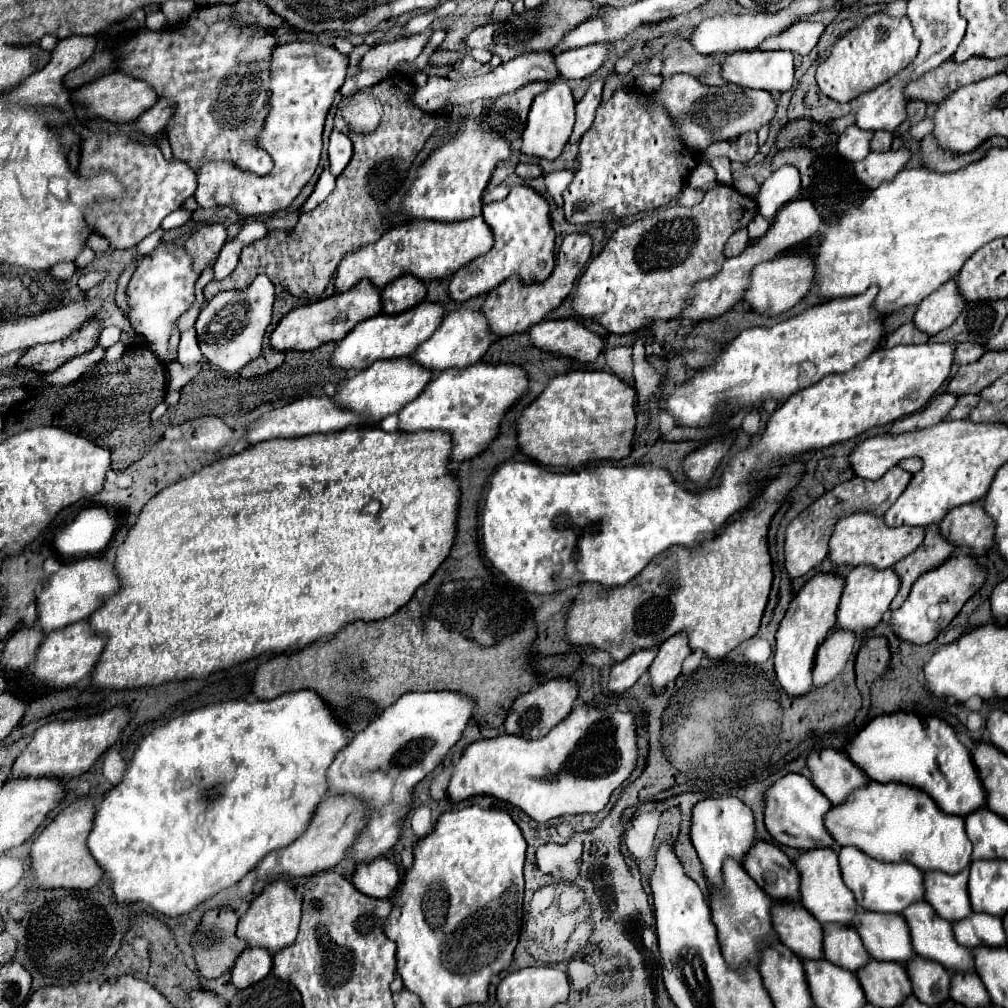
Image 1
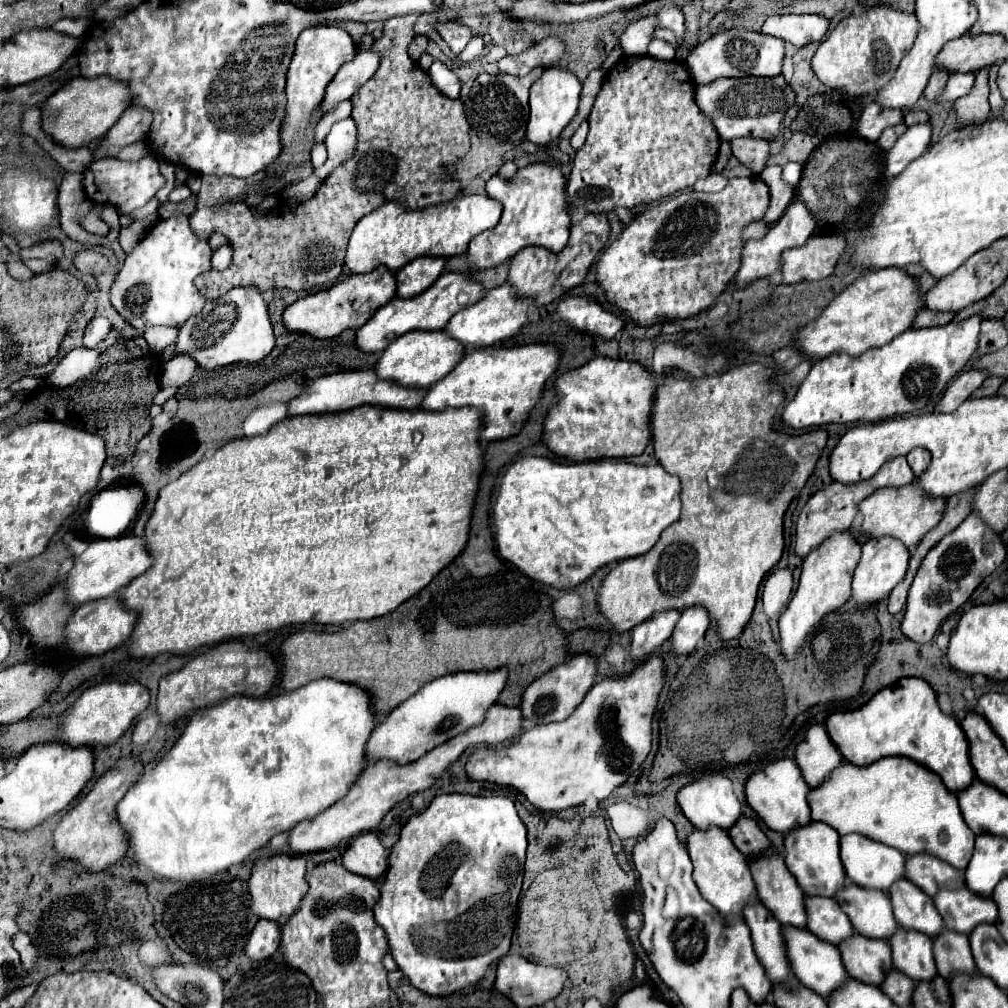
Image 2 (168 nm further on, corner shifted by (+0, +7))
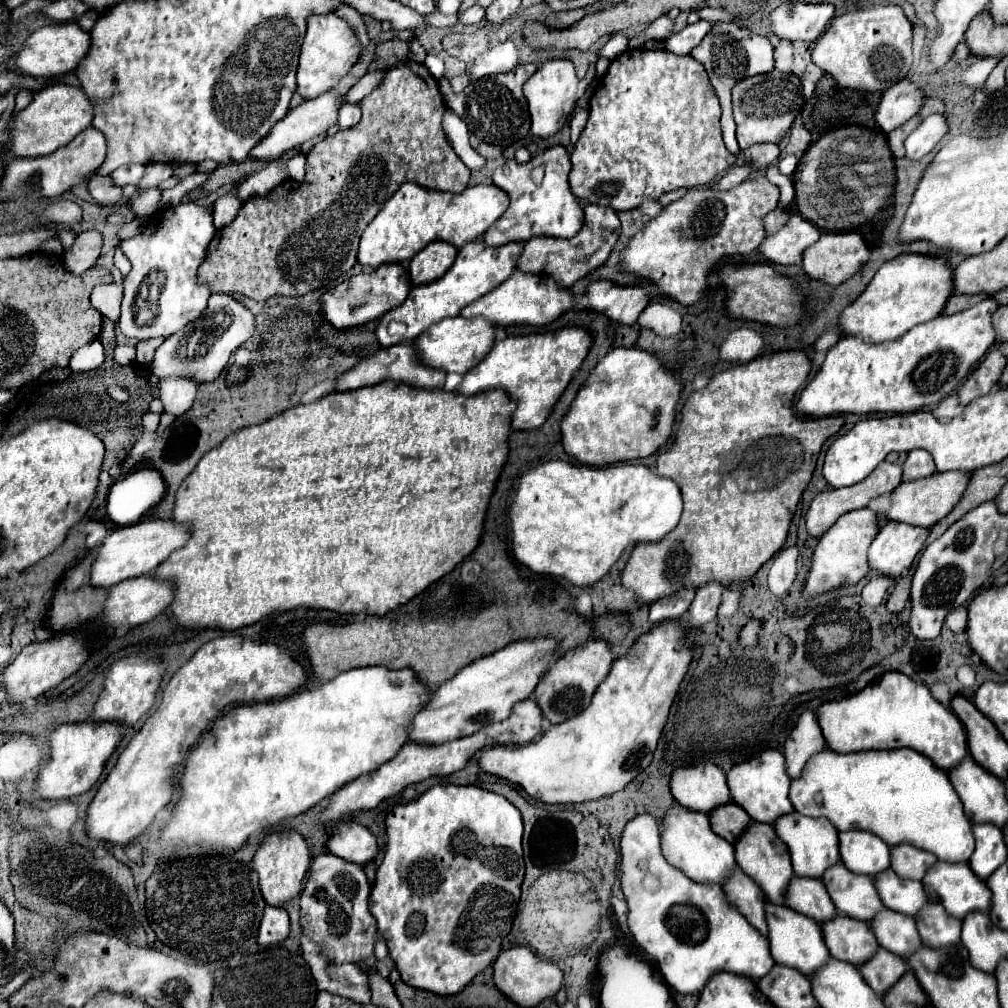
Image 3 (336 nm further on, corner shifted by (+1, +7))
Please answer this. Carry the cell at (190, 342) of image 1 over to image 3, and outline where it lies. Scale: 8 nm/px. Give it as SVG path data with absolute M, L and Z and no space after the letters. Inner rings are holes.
M172 377L172 379L164 379L160 381L160 401L164 405L164 413L170 413L174 417L184 415L194 401L198 385L192 383L190 379L180 379L180 377Z

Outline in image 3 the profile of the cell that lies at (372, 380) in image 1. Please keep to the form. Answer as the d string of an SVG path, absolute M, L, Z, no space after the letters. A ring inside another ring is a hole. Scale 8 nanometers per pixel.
M454 317L454 319L444 319L436 325L432 325L426 333L422 333L416 341L414 347L418 349L420 359L432 367L432 369L442 369L446 373L466 373L472 365L476 365L476 361L484 359L484 353L488 353L488 349L492 349L494 341L496 341L496 331L492 329L492 325L488 325L488 321L484 319L476 319L476 321L464 321L464 317Z

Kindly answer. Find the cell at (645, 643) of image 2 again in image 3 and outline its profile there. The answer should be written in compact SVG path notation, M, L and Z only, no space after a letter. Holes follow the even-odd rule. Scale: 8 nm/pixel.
M684 587L684 589L680 589L680 593L674 593L672 597L664 597L660 601L654 601L650 607L650 623L658 625L664 619L674 621L674 619L682 617L694 599L694 593L696 591L692 587Z

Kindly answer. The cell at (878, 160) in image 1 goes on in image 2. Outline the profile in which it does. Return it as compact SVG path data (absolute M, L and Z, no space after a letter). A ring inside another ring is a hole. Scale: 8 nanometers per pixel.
M913 125L909 127L891 149L881 149L883 153L883 169L887 179L899 175L915 157L919 157L931 139L931 125Z

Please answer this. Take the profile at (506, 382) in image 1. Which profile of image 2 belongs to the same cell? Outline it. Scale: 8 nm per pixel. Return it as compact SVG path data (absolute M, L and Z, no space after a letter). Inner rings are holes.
M521 345L521 347L481 347L465 351L455 369L429 385L419 405L423 411L445 411L459 407L475 407L481 411L481 437L479 441L497 441L515 435L539 401L545 381L557 369L559 351L551 345Z

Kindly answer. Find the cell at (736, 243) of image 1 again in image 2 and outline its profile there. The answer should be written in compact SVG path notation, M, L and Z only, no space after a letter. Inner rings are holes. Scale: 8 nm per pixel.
M753 221L749 225L745 225L745 229L741 231L741 237L743 241L749 241L749 239L761 239L765 233L767 233L767 225L763 221Z

